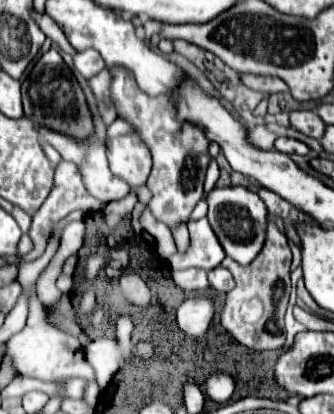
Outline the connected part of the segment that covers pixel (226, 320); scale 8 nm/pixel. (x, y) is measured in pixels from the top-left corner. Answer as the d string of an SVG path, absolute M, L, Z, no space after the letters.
M273 219L267 221L265 231L265 243L263 251L259 251L257 259L249 263L247 267L235 263L231 257L225 257L223 267L227 267L235 279L235 287L231 293L227 293L223 311L221 311L221 327L237 339L241 345L255 349L255 351L267 351L267 349L281 349L285 345L285 325L283 315L289 303L289 265L291 265L291 249L287 243L287 237L279 231L277 223Z

